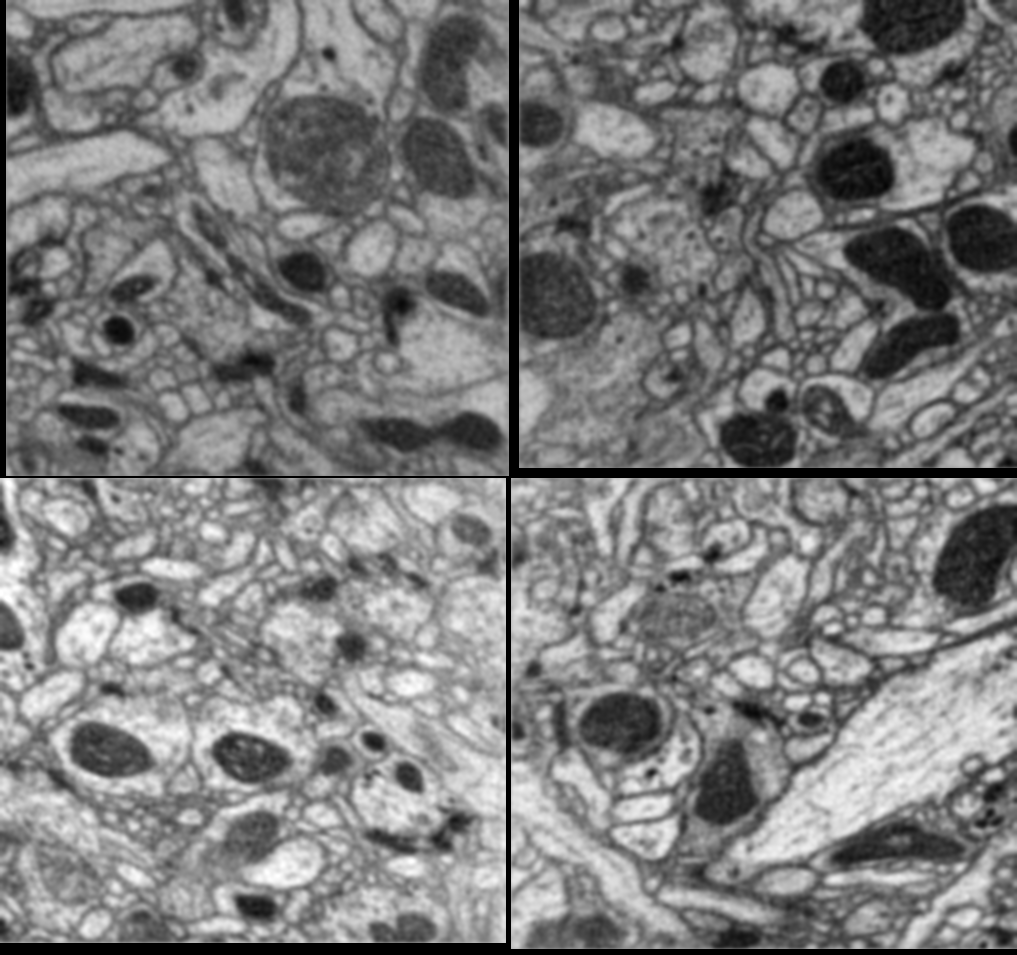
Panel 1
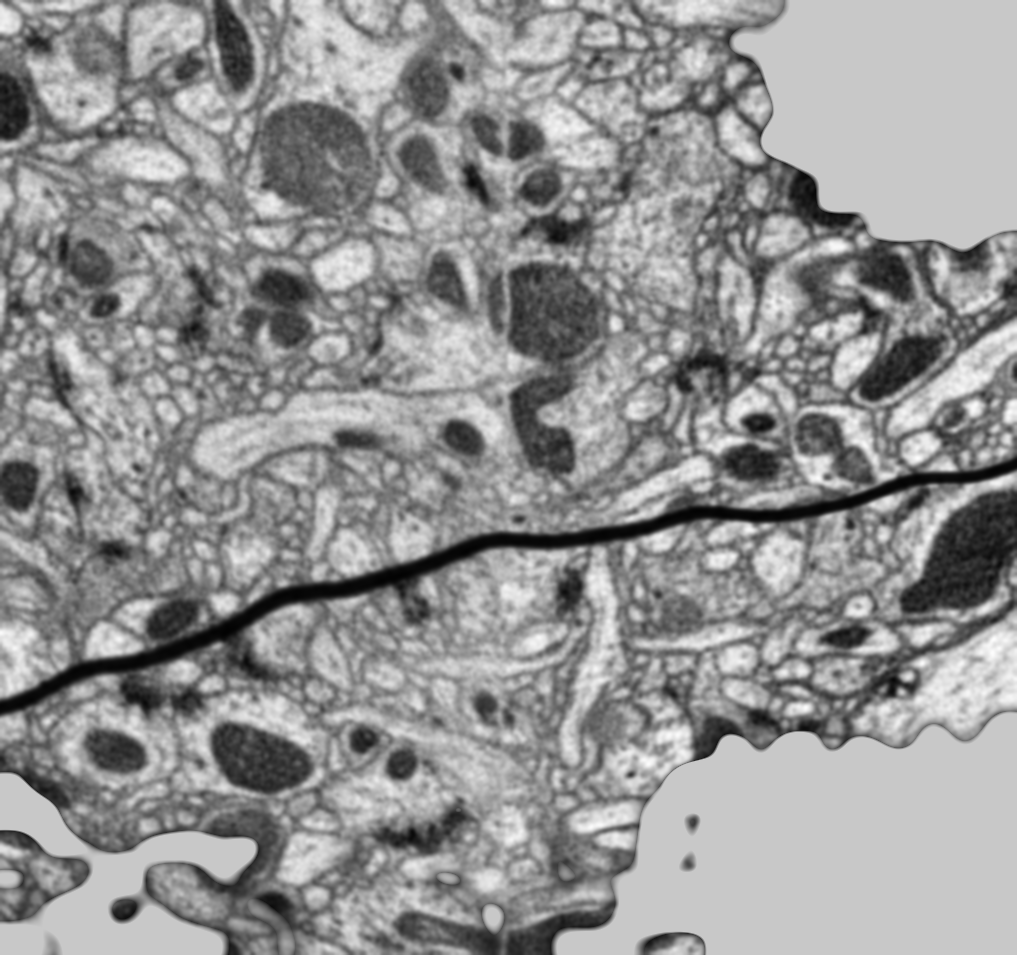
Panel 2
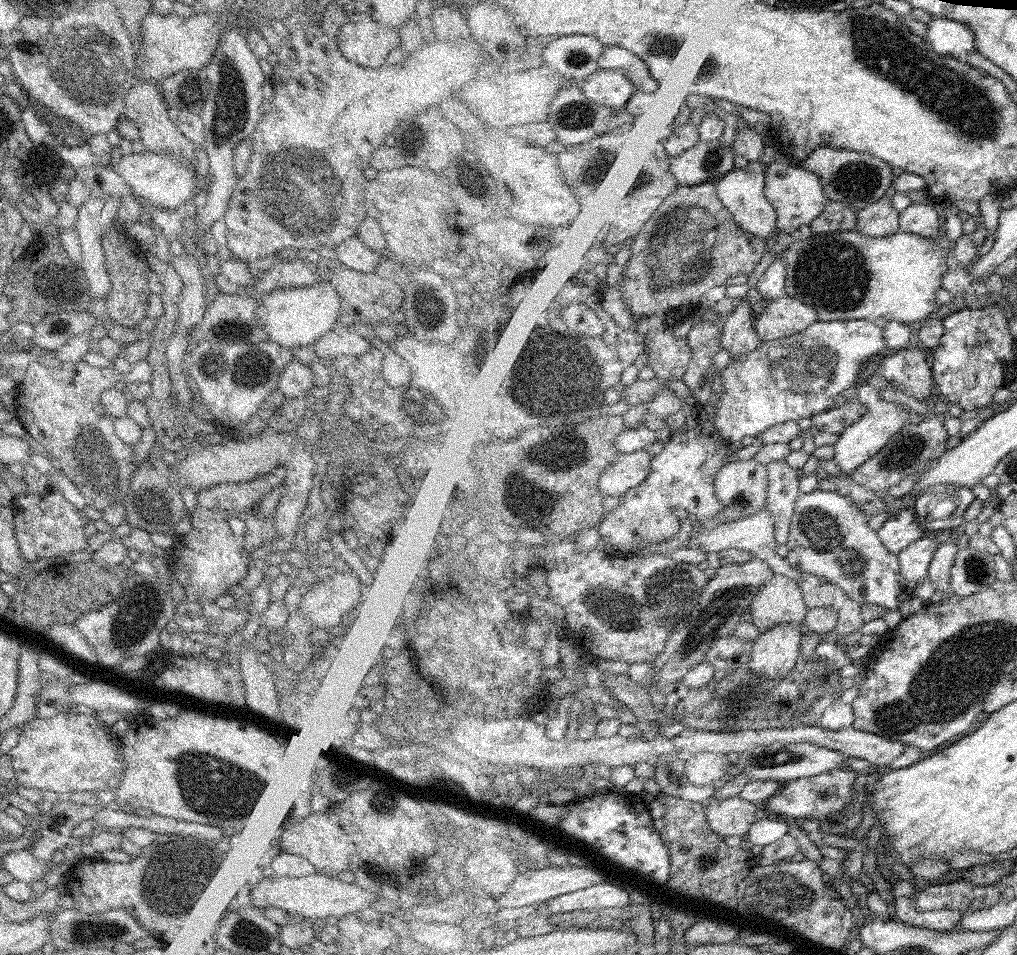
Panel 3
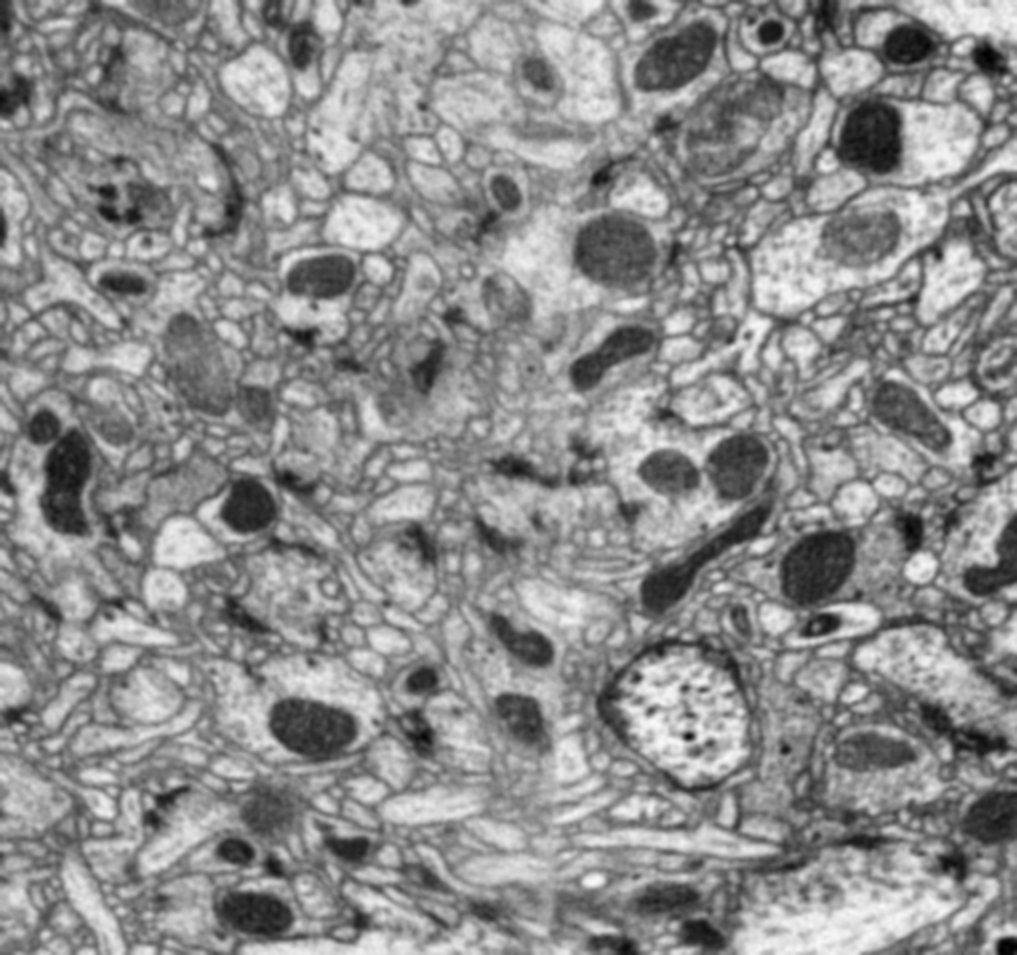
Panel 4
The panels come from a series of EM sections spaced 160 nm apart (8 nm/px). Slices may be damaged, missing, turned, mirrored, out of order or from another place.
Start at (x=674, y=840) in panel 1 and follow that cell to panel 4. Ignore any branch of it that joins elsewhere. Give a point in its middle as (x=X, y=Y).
(x=635, y=809)

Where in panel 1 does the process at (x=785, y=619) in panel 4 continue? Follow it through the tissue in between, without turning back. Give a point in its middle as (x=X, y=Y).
(x=758, y=673)

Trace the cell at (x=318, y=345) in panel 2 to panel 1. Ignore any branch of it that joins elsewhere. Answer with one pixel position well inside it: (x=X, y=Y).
(x=340, y=347)

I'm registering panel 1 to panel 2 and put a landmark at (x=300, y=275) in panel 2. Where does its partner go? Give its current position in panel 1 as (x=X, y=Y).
(x=304, y=268)

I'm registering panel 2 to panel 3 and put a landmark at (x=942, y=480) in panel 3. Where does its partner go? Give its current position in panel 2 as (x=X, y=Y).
(x=947, y=387)

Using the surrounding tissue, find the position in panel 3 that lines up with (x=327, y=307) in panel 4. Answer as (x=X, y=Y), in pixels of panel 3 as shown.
(x=233, y=404)

